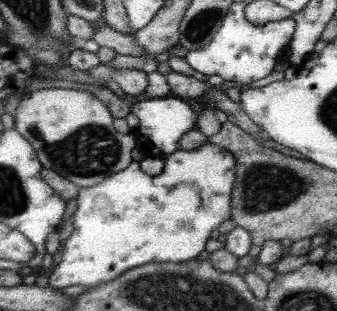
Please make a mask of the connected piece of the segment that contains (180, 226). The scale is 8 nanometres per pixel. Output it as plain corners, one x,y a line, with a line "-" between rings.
205,141
199,149
177,149
170,153
165,157
164,168
159,175
143,173
139,161
133,160
125,169
97,185
80,188
77,211
73,216
73,233
63,243
61,263
51,272
49,284
54,288
99,285
145,263
179,263
195,259
205,250
212,231
230,220
230,195
237,178
236,165
235,157
227,149

